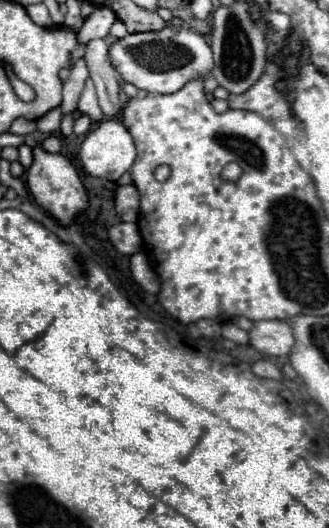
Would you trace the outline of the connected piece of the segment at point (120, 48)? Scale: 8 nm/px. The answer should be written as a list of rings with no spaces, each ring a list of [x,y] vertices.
[[[166,26],[158,32],[134,32],[120,40],[114,40],[108,48],[110,64],[128,84],[150,94],[172,94],[178,92],[186,82],[198,76],[206,76],[212,68],[212,52],[204,36],[190,28]]]

